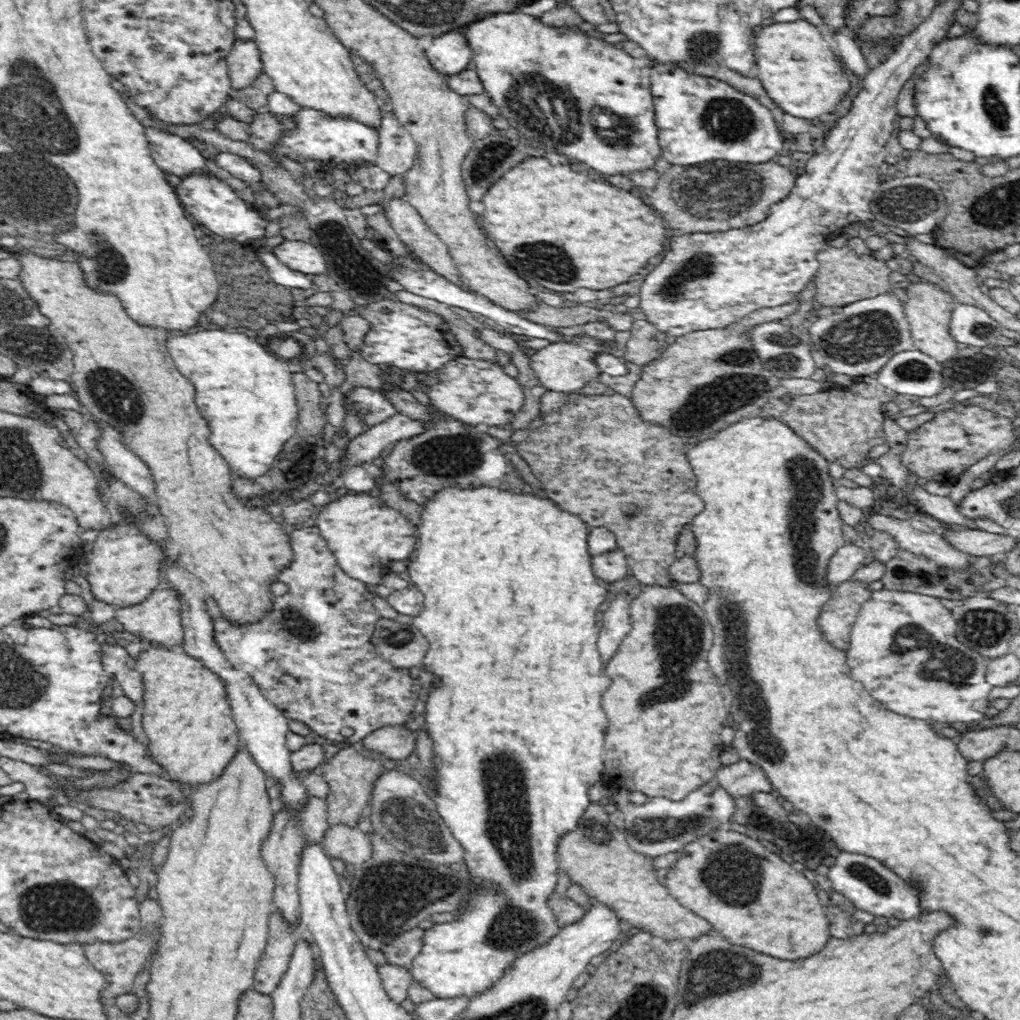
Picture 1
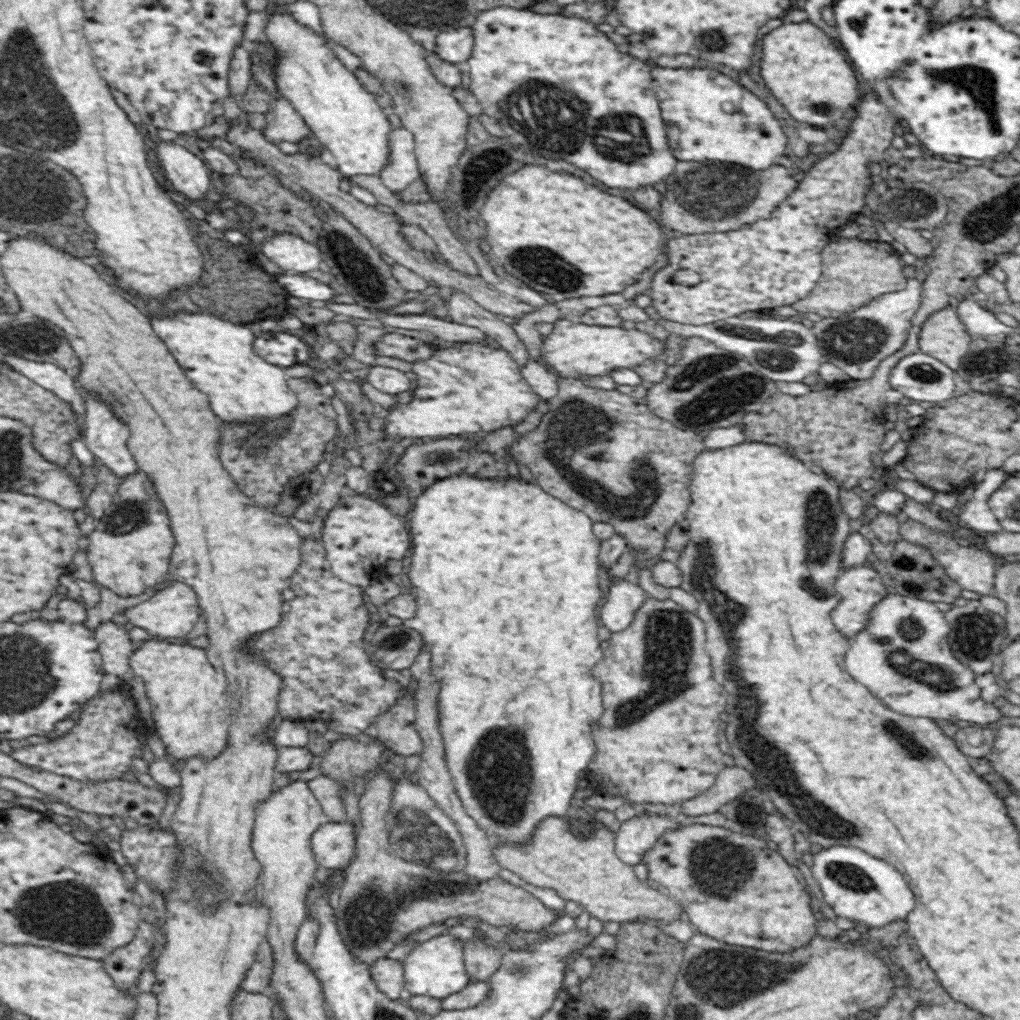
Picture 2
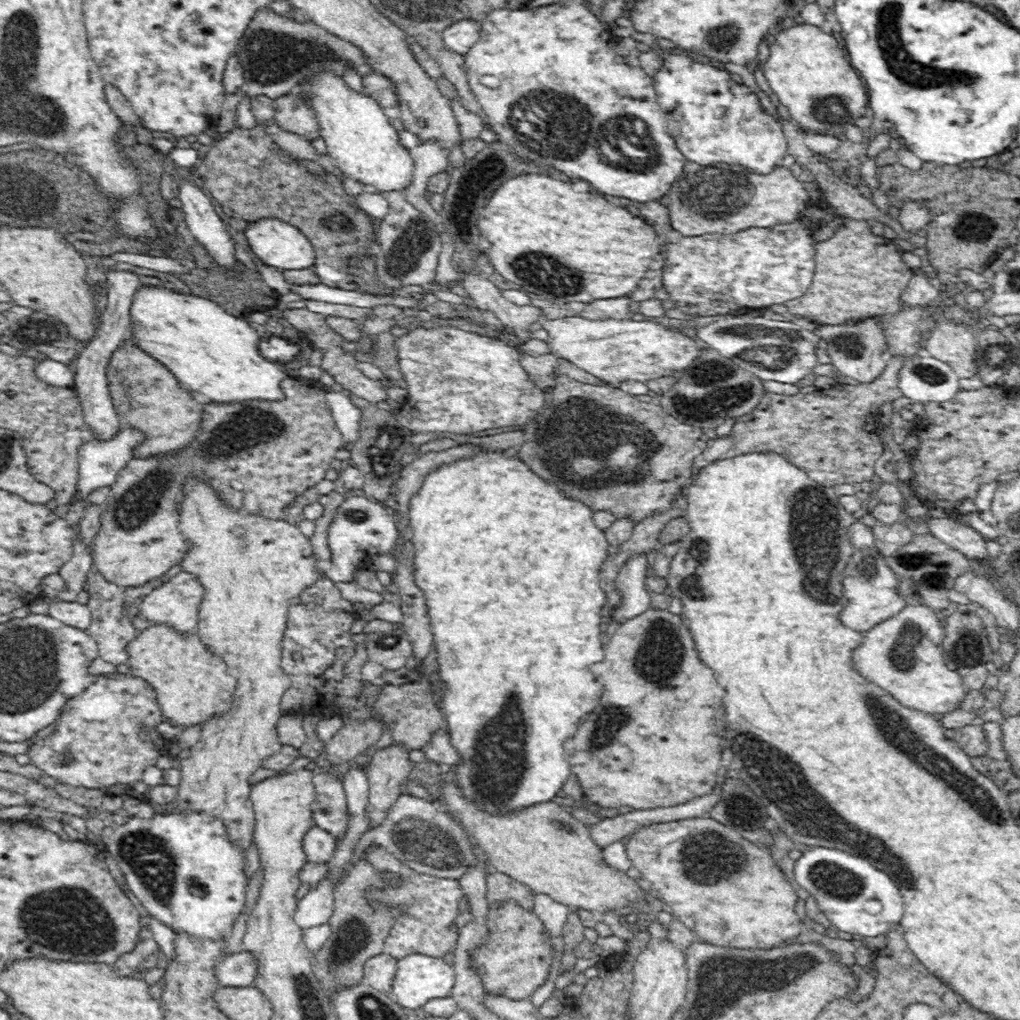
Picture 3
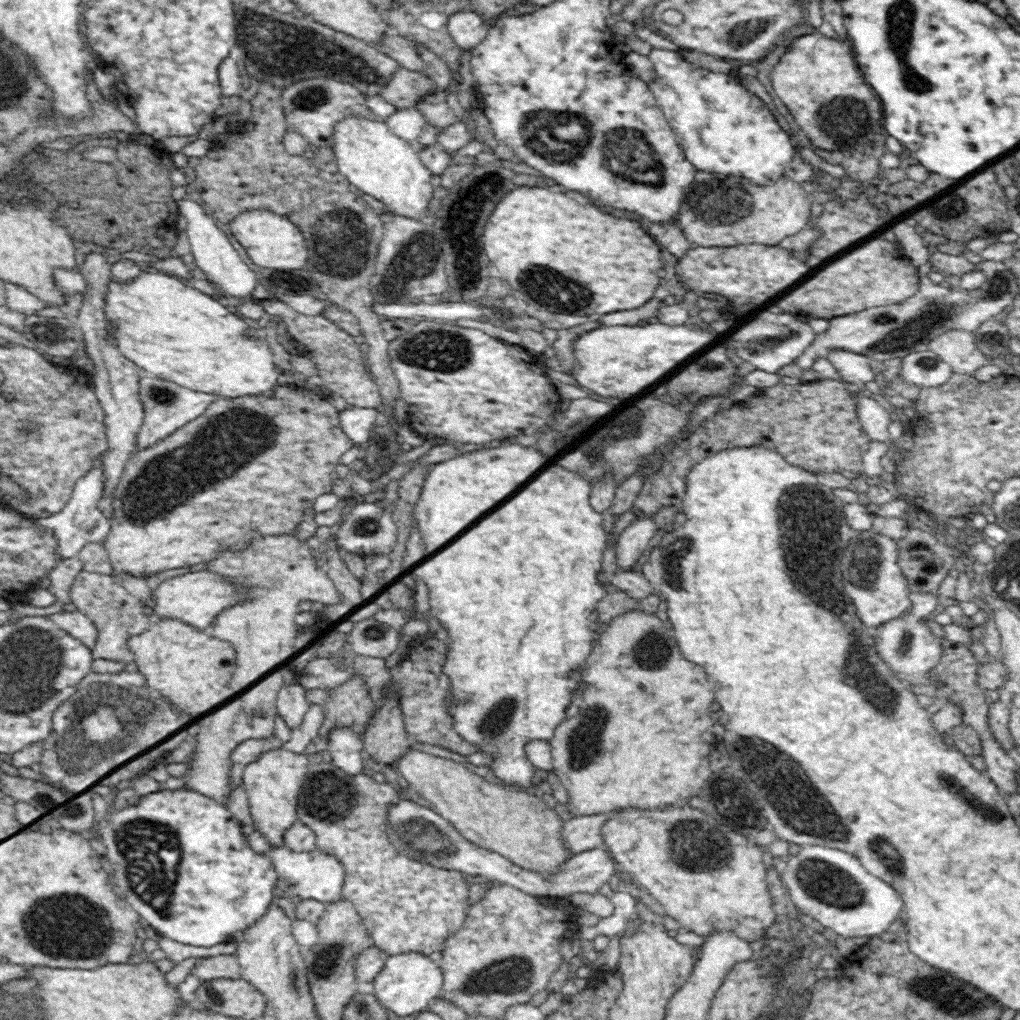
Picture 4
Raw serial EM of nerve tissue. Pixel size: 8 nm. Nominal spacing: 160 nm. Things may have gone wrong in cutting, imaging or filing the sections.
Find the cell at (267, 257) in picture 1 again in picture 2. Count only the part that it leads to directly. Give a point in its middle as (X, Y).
(297, 285)

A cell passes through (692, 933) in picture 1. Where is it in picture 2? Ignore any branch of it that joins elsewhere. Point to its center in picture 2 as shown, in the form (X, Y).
(587, 870)

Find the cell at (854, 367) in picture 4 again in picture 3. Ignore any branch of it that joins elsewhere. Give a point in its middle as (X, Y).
(856, 348)

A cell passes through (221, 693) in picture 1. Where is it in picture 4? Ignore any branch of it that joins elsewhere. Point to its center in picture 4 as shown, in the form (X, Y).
(189, 667)

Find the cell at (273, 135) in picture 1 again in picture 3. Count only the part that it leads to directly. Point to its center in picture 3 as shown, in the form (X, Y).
(292, 112)

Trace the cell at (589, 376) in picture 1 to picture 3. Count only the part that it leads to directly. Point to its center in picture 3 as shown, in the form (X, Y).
(615, 350)

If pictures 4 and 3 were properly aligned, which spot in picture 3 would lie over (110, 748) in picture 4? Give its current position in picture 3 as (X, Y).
(105, 740)

